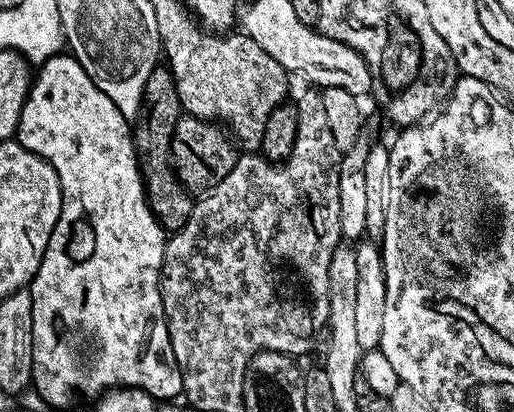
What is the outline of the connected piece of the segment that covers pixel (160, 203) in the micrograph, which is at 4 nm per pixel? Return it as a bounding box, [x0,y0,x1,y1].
[132,65,195,233]

